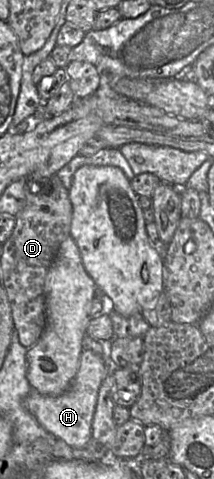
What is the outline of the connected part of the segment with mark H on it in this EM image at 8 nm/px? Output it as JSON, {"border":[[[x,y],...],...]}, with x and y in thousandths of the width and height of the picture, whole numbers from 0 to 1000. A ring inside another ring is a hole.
{"border":[[[388,731],[364,777],[313,816],[271,827],[201,825],[164,812],[112,833],[117,852],[234,906],[336,935],[393,933],[430,919],[430,879],[463,810],[500,783],[500,760],[425,731]]]}

